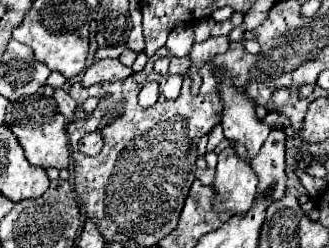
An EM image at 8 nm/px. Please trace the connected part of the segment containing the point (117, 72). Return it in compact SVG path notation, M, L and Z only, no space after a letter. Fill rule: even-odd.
M101 60L101 62L93 62L93 66L85 72L81 84L85 88L93 86L93 84L99 84L99 82L113 82L113 80L125 80L127 76L131 76L133 70L123 66L119 60Z

